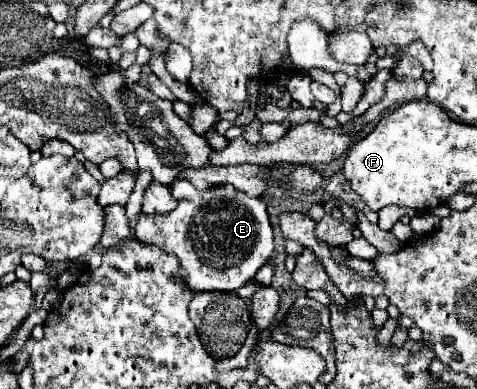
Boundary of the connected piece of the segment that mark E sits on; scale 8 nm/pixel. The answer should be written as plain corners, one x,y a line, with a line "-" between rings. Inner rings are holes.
176,179
172,183
172,197
178,201
174,211
164,215
140,213
134,237
146,245
160,247
164,253
176,255
180,269
186,271
182,281
192,293
236,291
252,281
274,251
266,203
240,193
232,185
202,193
188,179

